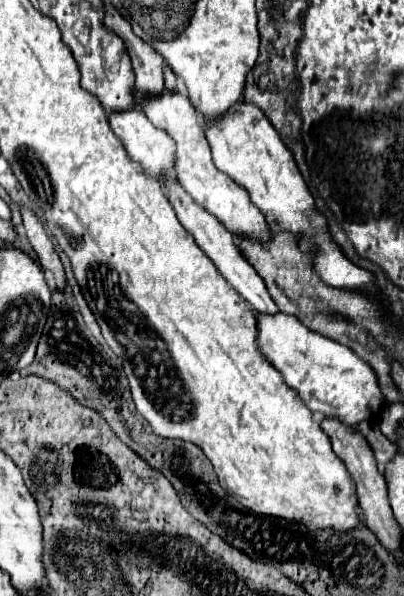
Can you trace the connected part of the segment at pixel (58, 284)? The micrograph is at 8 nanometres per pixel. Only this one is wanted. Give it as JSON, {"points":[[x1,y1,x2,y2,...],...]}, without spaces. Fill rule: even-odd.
{"points":[[19,208,21,216,23,216,23,226,27,230,27,238,35,250,35,254,39,256,41,268,45,270,45,278,49,282,49,286,55,292,63,292,67,280,65,280,65,272,63,272,63,264,57,256,57,250,51,242,51,238,47,236,39,216,35,212,31,212,29,208]]}

